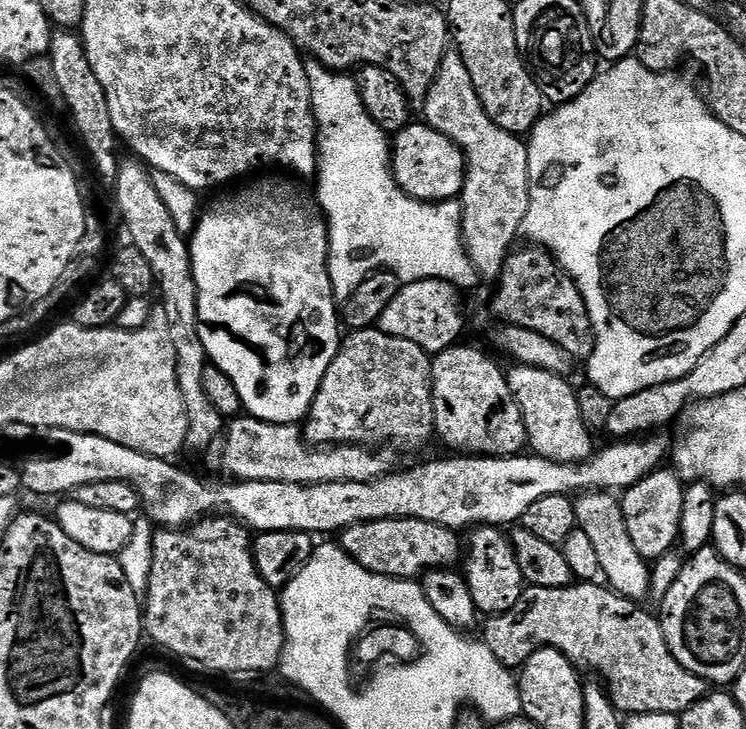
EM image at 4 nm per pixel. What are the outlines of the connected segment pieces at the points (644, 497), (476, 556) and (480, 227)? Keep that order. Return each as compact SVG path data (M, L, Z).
M664 466L659 470L651 472L649 476L643 476L633 488L627 489L622 496L622 507L624 509L624 521L626 530L630 530L630 542L634 542L634 550L646 561L662 558L668 552L677 547L680 539L679 523L682 517L682 502L686 484L676 475L671 467Z
M477 526L471 529L467 536L462 575L470 586L477 613L489 617L510 610L510 606L514 606L514 602L522 598L526 585L509 533L496 526Z
M448 51L442 58L442 66L438 66L438 74L428 91L428 97L422 101L423 119L432 128L446 138L450 138L462 151L468 163L464 189L458 197L460 201L460 224L464 228L464 249L468 260L476 268L476 272L485 281L495 281L500 275L508 253L513 251L517 243L516 235L521 235L526 218L526 210L530 206L530 162L528 161L528 145L515 132L502 130L486 114L482 102L478 98L478 90L474 90L474 82L470 82L470 70L466 70L466 62L462 62L459 52Z

